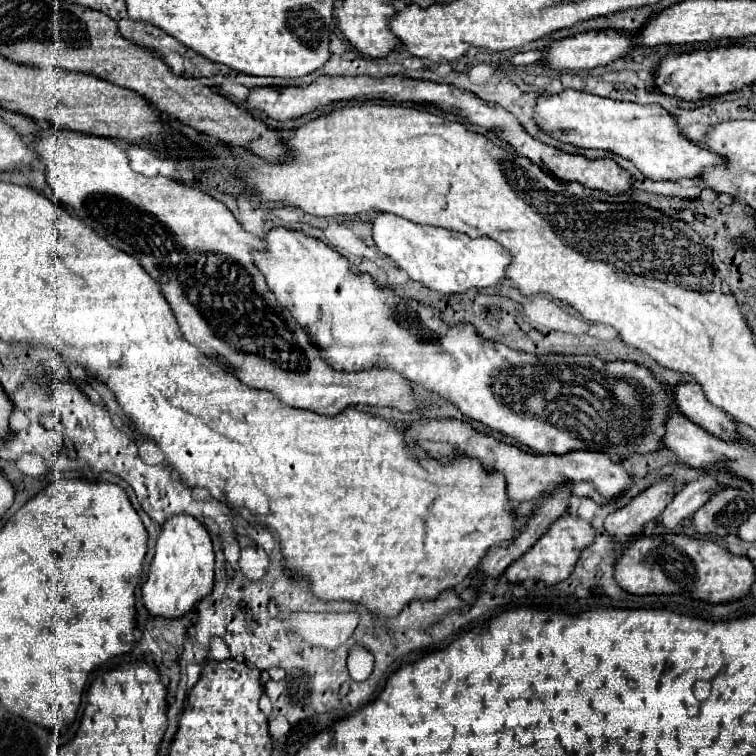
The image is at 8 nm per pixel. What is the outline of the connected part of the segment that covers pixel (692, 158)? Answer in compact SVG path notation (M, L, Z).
M564 90L560 94L540 96L534 120L542 130L562 142L570 142L580 148L602 148L630 160L650 180L692 180L706 168L724 164L716 152L698 146L682 134L676 116L660 104L618 102L578 90Z

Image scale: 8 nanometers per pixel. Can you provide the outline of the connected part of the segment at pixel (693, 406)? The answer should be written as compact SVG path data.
M678 382L674 386L674 402L684 416L688 416L694 424L702 426L710 434L728 440L740 438L732 418L724 410L712 406L696 382Z

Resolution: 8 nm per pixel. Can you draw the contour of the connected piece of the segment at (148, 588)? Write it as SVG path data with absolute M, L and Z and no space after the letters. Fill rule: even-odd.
M188 514L170 516L156 540L156 552L148 568L148 576L142 582L144 606L152 616L180 618L190 612L200 598L210 594L214 584L214 550L208 530Z

